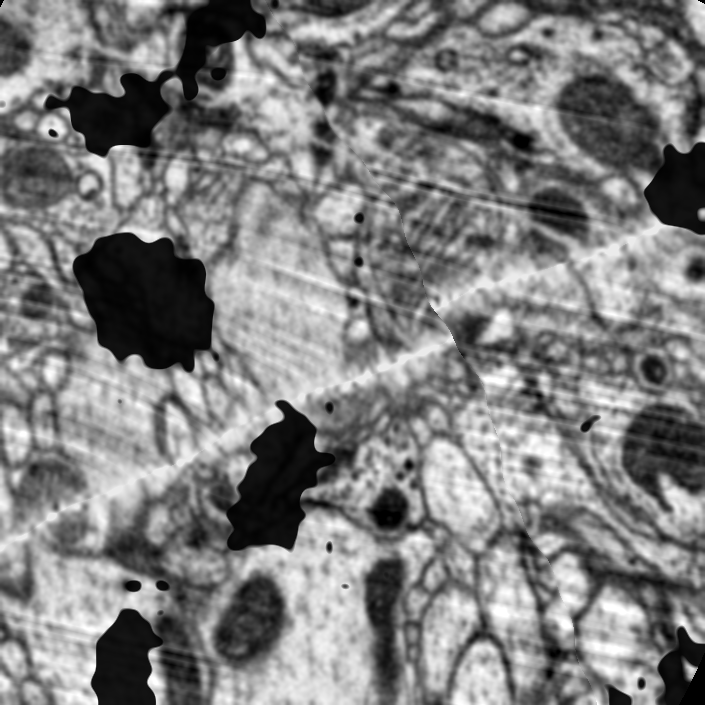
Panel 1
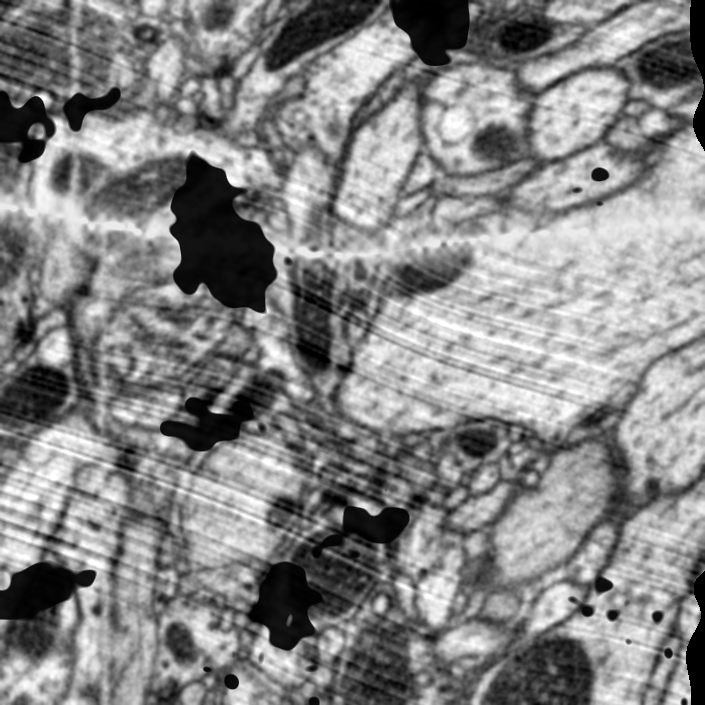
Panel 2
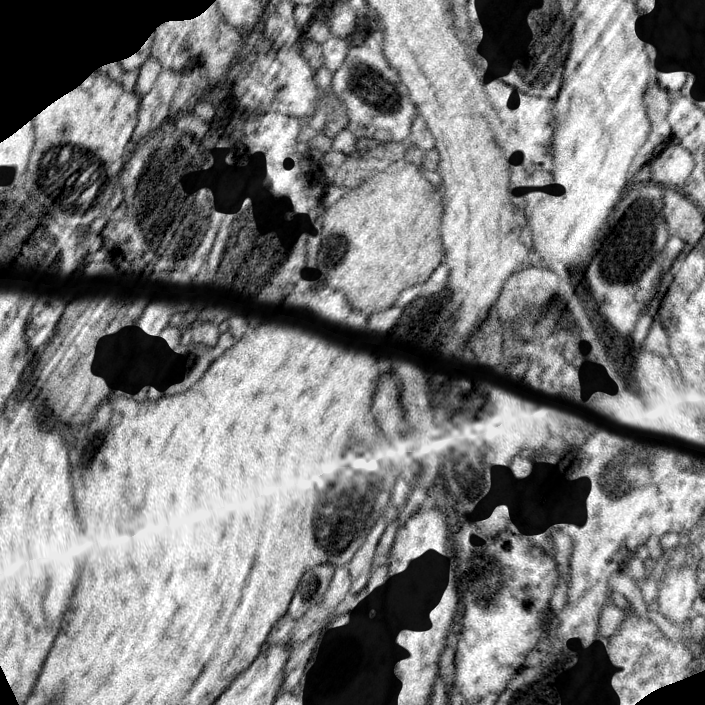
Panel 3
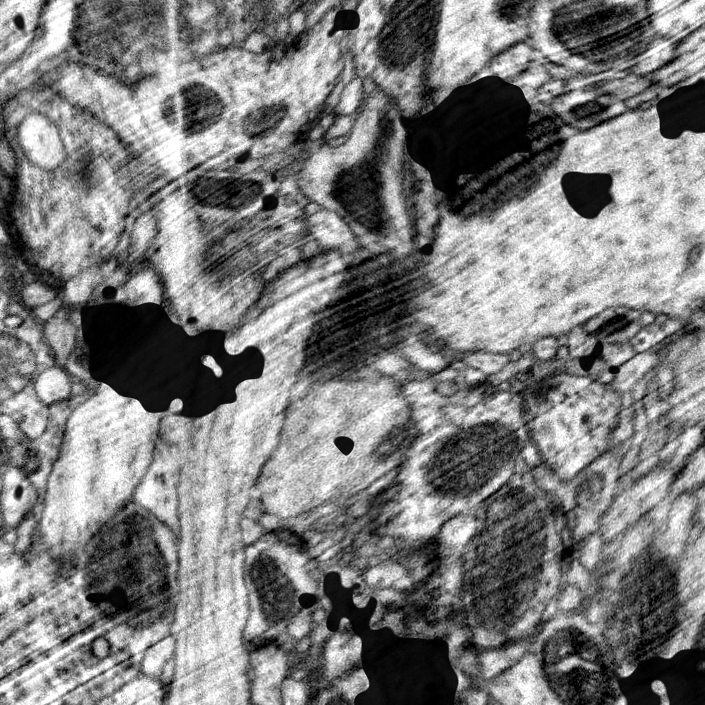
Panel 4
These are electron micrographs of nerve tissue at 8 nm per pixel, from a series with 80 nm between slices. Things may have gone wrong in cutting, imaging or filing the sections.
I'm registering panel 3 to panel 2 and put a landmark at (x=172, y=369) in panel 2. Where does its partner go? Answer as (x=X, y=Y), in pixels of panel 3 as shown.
(x=518, y=327)

